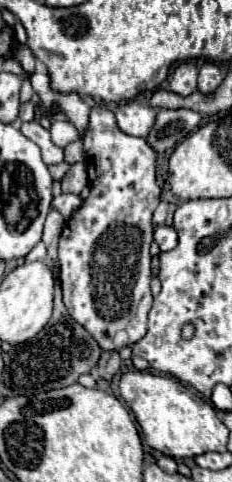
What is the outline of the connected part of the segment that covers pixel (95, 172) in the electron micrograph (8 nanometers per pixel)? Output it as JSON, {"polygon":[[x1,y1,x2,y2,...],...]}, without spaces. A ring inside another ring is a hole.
{"polygon":[[95,105,89,113,89,127,83,135,83,147,85,147,85,165,87,165,87,173,89,173,89,189,91,195,83,201,83,205,75,211,75,215,71,215,71,219,65,221,61,239,59,239,59,267,61,267,61,289,63,289,63,305,67,309,67,313,71,315,71,319,75,319,85,331,89,331,93,335,93,339,99,343,101,351,121,351,123,347,133,347,145,333,147,333,147,313,151,309,153,297,151,297,151,255,149,255,149,245,153,241,153,211,159,205,159,195,161,195,161,187,157,185,157,153,155,149,147,143,147,139,143,137,133,137,127,135,123,131,119,131,119,125,115,123,115,113,107,107,99,107]]}

